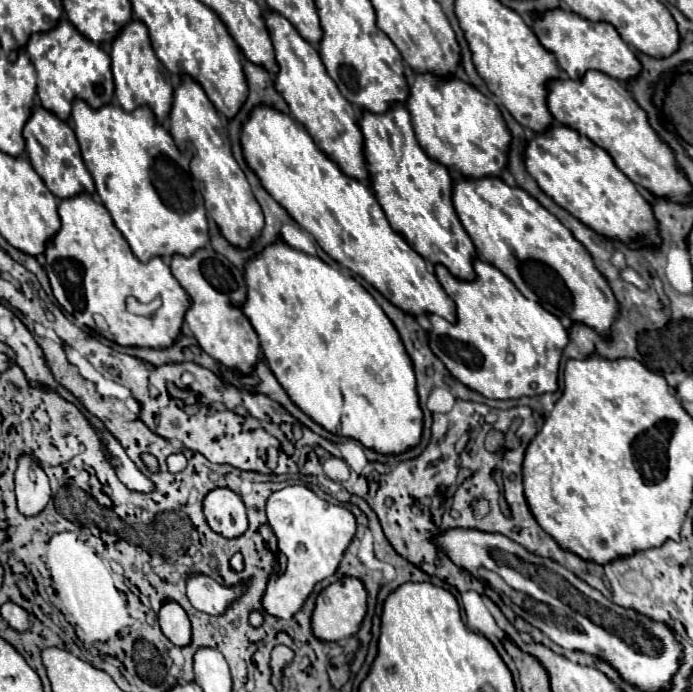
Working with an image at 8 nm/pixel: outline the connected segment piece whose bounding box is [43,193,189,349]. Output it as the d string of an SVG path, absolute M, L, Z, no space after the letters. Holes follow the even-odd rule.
M79 193L75 197L67 197L59 203L59 217L61 217L61 229L55 233L55 237L45 247L45 271L53 289L53 295L57 303L75 317L77 323L87 325L97 331L97 323L93 315L101 315L107 323L105 337L109 341L115 341L117 345L135 345L135 347L171 347L173 339L181 333L183 315L189 307L189 297L185 289L177 283L177 279L171 275L169 267L163 263L161 257L151 257L147 263L141 263L133 251L129 249L127 241L123 239L121 231L113 225L113 219L103 203L97 203L89 193ZM133 295L141 303L153 301L157 295L163 299L163 305L153 313L153 317L141 317L131 315L125 309L125 297Z

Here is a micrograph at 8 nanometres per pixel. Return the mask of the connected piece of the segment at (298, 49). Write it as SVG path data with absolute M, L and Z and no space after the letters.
M269 9L265 13L265 23L275 47L275 61L279 65L279 71L275 73L275 89L287 101L291 115L309 131L319 149L325 151L341 167L341 171L345 171L345 175L359 181L369 181L361 129L357 127L357 113L327 75L317 49L305 41L283 15L277 15L277 11Z

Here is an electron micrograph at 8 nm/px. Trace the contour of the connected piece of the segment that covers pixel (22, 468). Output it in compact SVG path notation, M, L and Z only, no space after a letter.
M23 455L15 471L17 507L25 517L39 515L51 499L49 479L33 457Z

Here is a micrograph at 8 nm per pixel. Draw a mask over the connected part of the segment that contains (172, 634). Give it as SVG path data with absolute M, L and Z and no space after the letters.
M169 601L159 611L159 623L163 635L177 647L187 647L191 643L191 623L181 605Z

